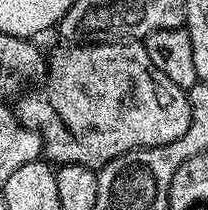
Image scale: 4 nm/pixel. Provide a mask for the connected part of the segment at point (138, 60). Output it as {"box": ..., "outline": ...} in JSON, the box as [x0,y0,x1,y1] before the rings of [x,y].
{"box":[16,39,190,170],"outline":[[[126,39],[121,43],[82,43],[79,49],[70,49],[63,57],[58,57],[54,61],[54,89],[34,89],[30,94],[19,96],[16,104],[16,114],[22,124],[27,128],[33,129],[42,138],[42,148],[45,156],[51,162],[57,163],[59,166],[64,165],[83,165],[84,168],[99,170],[102,166],[107,165],[112,159],[116,159],[120,155],[124,155],[133,149],[151,149],[157,145],[167,145],[176,139],[180,139],[180,135],[184,135],[184,131],[188,131],[190,126],[190,98],[187,90],[176,87],[176,83],[172,83],[172,79],[168,79],[168,75],[164,75],[164,71],[160,71],[152,63],[152,59],[148,59],[148,51],[145,44],[139,43],[134,39]]]}

